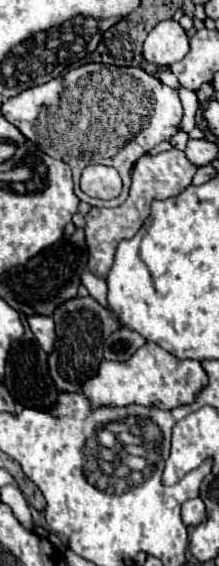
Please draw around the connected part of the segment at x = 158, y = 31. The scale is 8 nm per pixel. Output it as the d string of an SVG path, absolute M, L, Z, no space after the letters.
M177 20L159 22L147 36L143 46L143 56L157 64L159 68L167 68L189 52L189 40L185 30Z

